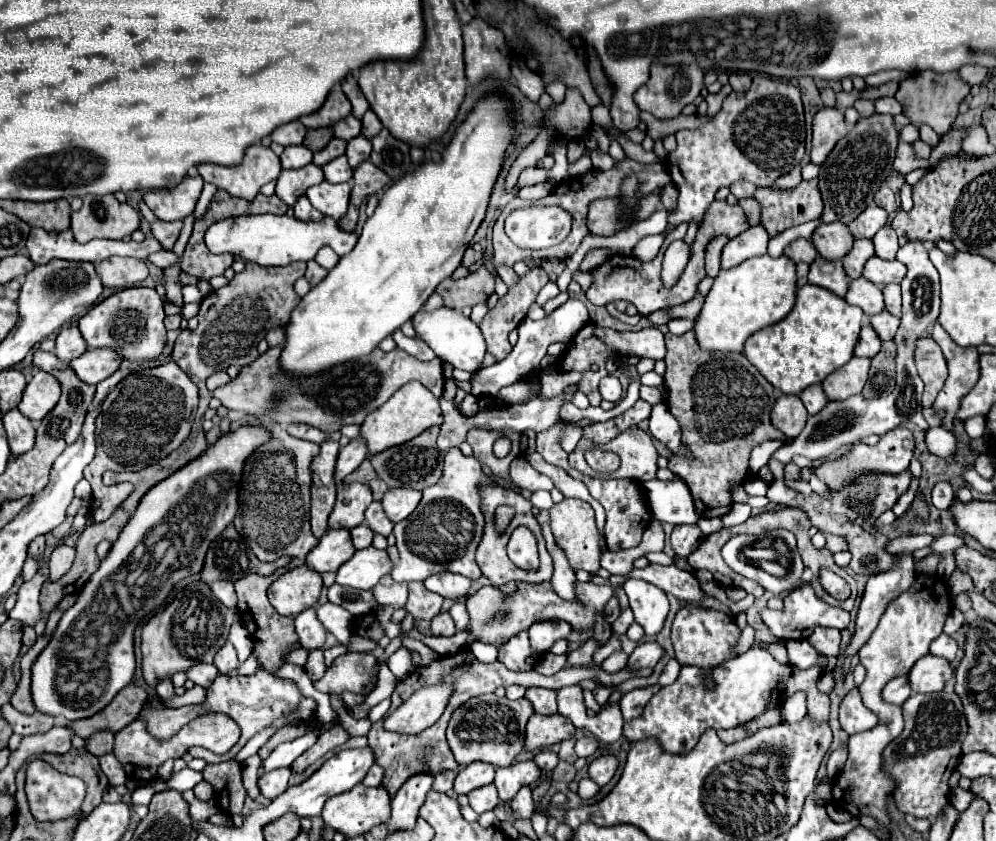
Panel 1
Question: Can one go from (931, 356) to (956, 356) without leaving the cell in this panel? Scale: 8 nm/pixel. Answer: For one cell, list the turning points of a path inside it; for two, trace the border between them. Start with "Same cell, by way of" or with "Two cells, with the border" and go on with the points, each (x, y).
Two cells, with the border (932, 336), (946, 358), (949, 371), (943, 389), (937, 394), (937, 399), (932, 408)

